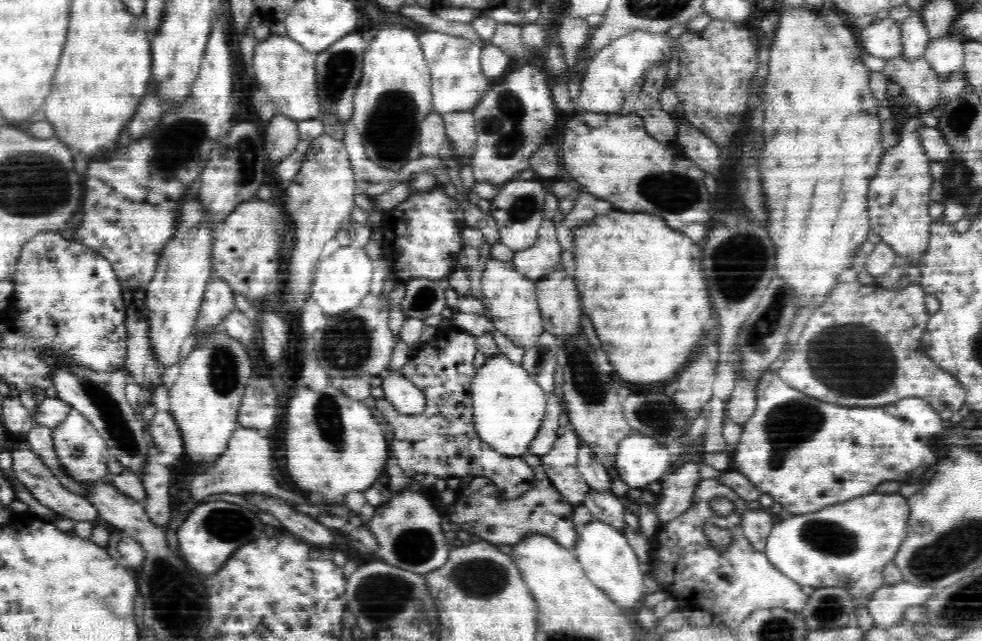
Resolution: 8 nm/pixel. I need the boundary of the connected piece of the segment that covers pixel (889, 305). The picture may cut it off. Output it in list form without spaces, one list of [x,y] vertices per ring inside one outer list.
[[[836,282],[824,304],[812,311],[798,344],[779,368],[779,377],[808,396],[832,404],[876,407],[901,398],[920,397],[934,408],[942,420],[950,419],[965,404],[966,389],[959,379],[936,364],[922,347],[923,334],[931,314],[924,305],[923,288],[910,284],[906,290],[886,290],[880,284]]]

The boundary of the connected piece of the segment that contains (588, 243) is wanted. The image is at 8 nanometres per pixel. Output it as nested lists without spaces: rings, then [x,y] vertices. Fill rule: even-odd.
[[[612,212],[608,216],[596,216],[588,226],[578,226],[576,232],[574,232],[574,249],[572,251],[576,256],[576,266],[578,266],[576,268],[576,286],[578,286],[578,292],[582,296],[584,312],[594,322],[596,334],[600,338],[602,348],[608,354],[608,360],[612,362],[616,374],[624,382],[660,382],[660,380],[666,380],[666,378],[674,376],[680,368],[684,368],[684,364],[688,364],[688,360],[692,358],[692,352],[696,352],[696,348],[700,346],[700,340],[704,336],[704,326],[712,318],[710,298],[708,298],[706,280],[704,280],[704,274],[702,274],[702,264],[700,264],[702,262],[702,248],[700,248],[700,244],[694,244],[688,236],[668,228],[664,219],[658,218],[658,216]]]

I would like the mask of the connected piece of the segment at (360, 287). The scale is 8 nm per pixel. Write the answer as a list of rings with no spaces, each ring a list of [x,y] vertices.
[[[355,246],[340,247],[334,254],[321,258],[314,272],[312,272],[311,296],[312,300],[322,308],[323,312],[330,315],[339,315],[342,312],[359,307],[360,302],[371,292],[371,280],[376,264],[364,248]]]

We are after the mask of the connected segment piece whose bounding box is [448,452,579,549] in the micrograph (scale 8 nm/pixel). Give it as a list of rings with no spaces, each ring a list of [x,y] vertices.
[[[526,452],[522,459],[533,472],[533,481],[518,497],[502,497],[502,491],[495,481],[488,477],[476,476],[470,486],[458,496],[456,504],[448,508],[448,514],[462,530],[476,534],[481,540],[509,547],[522,542],[532,534],[554,539],[564,548],[574,548],[579,540],[579,531],[572,516],[572,505],[552,484],[543,467],[541,456]]]

